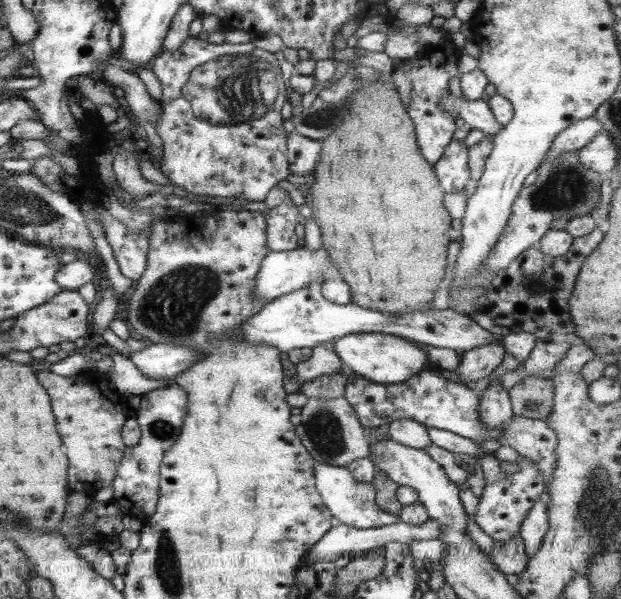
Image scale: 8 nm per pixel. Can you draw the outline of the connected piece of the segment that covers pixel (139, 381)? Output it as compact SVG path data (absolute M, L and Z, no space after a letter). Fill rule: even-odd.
M117 351L112 355L113 368L108 378L108 386L117 395L124 397L127 394L132 396L142 396L150 393L154 389L159 389L167 386L163 381L147 379L141 371L128 359Z

